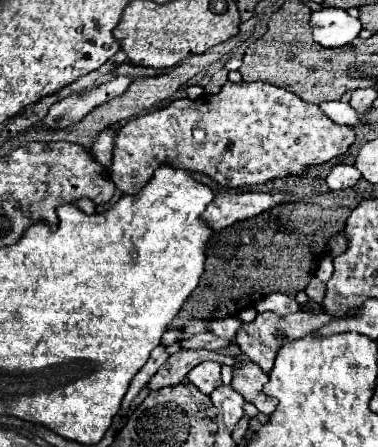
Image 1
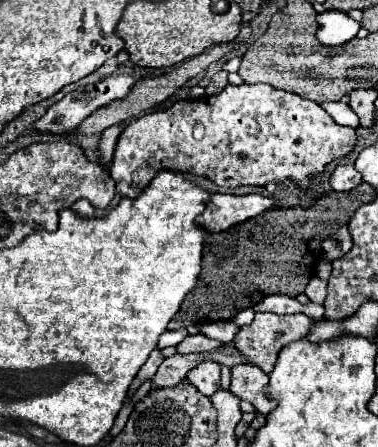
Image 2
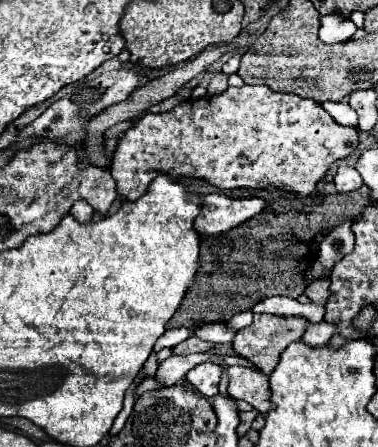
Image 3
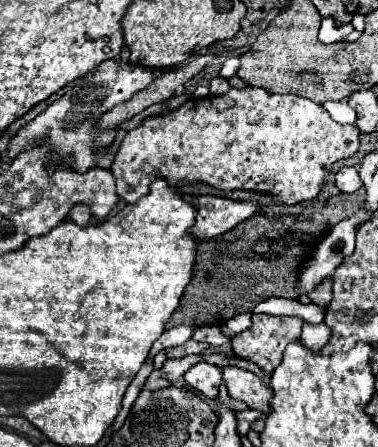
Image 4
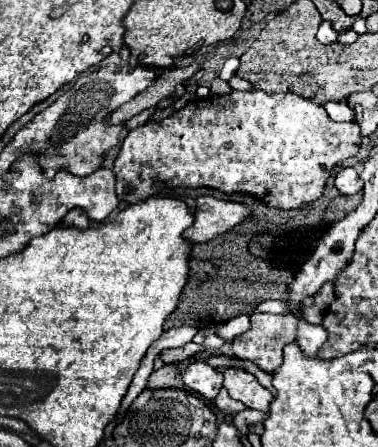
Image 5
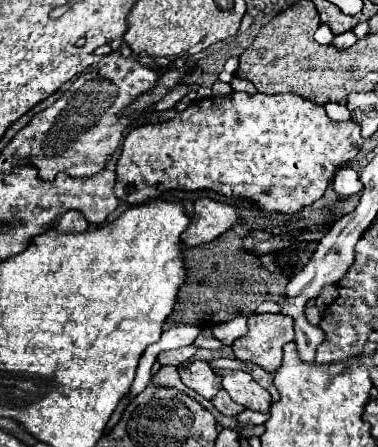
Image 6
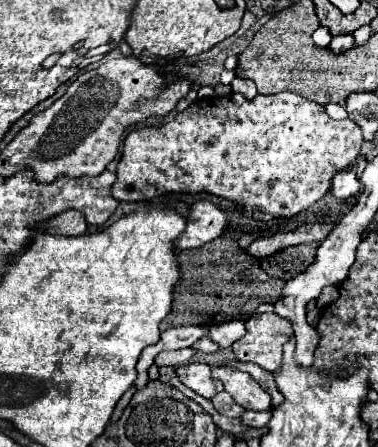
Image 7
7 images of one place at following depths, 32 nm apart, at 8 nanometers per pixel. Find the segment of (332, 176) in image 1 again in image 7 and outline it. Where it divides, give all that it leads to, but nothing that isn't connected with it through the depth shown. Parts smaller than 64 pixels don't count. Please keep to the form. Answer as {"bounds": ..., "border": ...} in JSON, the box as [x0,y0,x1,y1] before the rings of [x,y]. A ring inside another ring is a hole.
{"bounds":[332,168,360,200],"border":[[[350,168],[350,170],[344,170],[344,172],[338,172],[332,180],[332,194],[338,198],[338,200],[346,200],[346,198],[352,198],[352,196],[358,196],[360,194],[360,180],[356,178],[356,172]]]}

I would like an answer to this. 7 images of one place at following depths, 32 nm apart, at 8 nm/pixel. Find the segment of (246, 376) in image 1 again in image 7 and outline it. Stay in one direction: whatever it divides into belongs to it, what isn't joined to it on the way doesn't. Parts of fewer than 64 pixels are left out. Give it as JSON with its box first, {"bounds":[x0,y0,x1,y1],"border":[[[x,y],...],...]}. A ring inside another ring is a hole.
{"bounds":[212,368,270,410],"border":[[[212,368],[212,376],[222,380],[224,390],[246,410],[270,410],[270,394],[246,372]]]}

